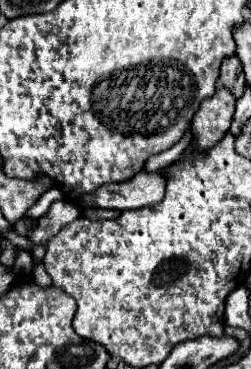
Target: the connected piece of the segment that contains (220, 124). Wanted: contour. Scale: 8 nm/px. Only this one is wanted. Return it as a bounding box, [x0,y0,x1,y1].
[191,85,235,153]

